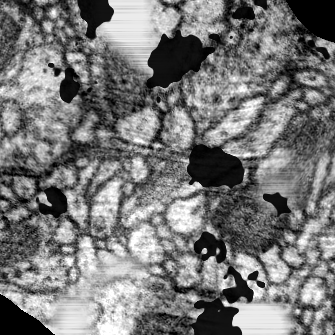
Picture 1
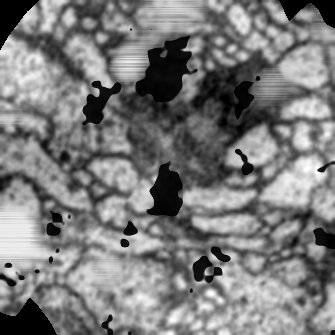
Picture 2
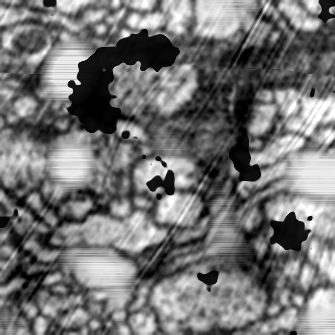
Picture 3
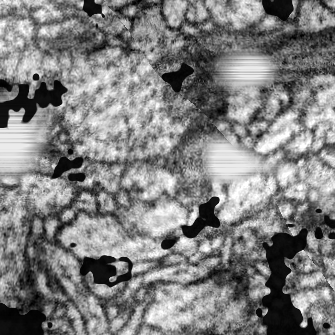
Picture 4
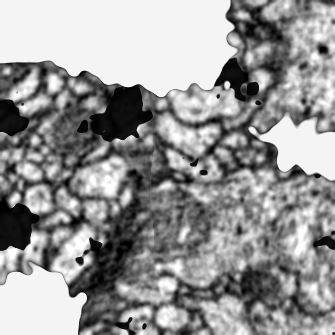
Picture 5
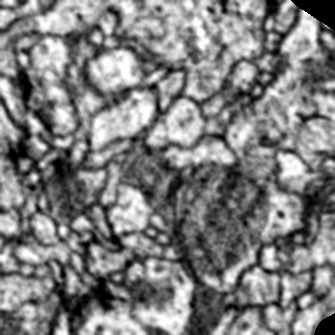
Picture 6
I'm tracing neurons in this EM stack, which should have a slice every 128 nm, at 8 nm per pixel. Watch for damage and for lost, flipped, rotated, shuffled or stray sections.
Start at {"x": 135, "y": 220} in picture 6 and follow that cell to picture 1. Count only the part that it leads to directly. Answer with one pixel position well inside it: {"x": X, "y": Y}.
{"x": 104, "y": 206}

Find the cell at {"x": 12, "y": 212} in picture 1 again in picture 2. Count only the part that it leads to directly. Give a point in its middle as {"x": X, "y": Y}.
{"x": 213, "y": 294}

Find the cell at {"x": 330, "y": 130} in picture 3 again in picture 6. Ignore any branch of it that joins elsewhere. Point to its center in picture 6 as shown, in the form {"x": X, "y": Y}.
{"x": 100, "y": 260}

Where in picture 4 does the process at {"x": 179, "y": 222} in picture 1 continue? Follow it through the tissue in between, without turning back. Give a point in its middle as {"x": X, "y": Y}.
{"x": 240, "y": 107}

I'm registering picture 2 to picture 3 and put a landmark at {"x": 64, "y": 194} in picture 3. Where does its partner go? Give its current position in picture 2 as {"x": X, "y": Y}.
{"x": 45, "y": 131}

